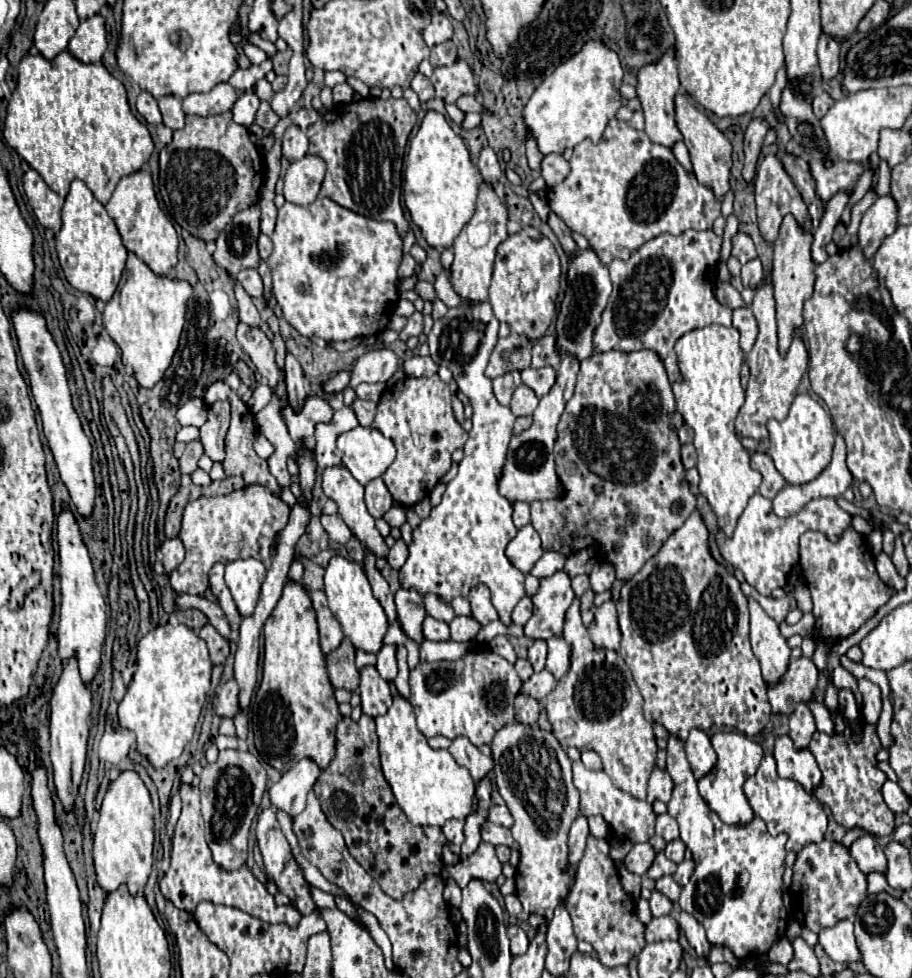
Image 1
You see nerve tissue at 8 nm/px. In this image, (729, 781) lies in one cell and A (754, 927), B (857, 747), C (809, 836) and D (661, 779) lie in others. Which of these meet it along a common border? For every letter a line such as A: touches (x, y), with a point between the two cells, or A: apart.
A: touches (716, 812)
B: apart
C: touches (743, 785)
D: apart

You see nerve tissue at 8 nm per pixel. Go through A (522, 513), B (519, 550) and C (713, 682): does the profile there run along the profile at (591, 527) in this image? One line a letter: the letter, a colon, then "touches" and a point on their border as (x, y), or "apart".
A: touches (530, 513)
B: touches (539, 536)
C: touches (661, 546)

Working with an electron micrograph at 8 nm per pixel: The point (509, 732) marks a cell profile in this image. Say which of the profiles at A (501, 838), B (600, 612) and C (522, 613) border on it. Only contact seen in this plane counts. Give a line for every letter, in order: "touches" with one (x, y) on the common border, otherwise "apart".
A: touches (511, 835)
B: apart
C: apart

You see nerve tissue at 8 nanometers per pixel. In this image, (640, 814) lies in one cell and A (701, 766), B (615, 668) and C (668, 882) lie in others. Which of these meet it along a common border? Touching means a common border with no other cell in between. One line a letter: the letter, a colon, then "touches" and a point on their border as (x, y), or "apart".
A: apart
B: touches (621, 788)
C: apart

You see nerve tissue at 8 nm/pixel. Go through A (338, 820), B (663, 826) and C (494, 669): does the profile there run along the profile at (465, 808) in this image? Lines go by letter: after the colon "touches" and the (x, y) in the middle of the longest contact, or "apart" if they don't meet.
A: touches (391, 787)
B: apart
C: touches (416, 720)

